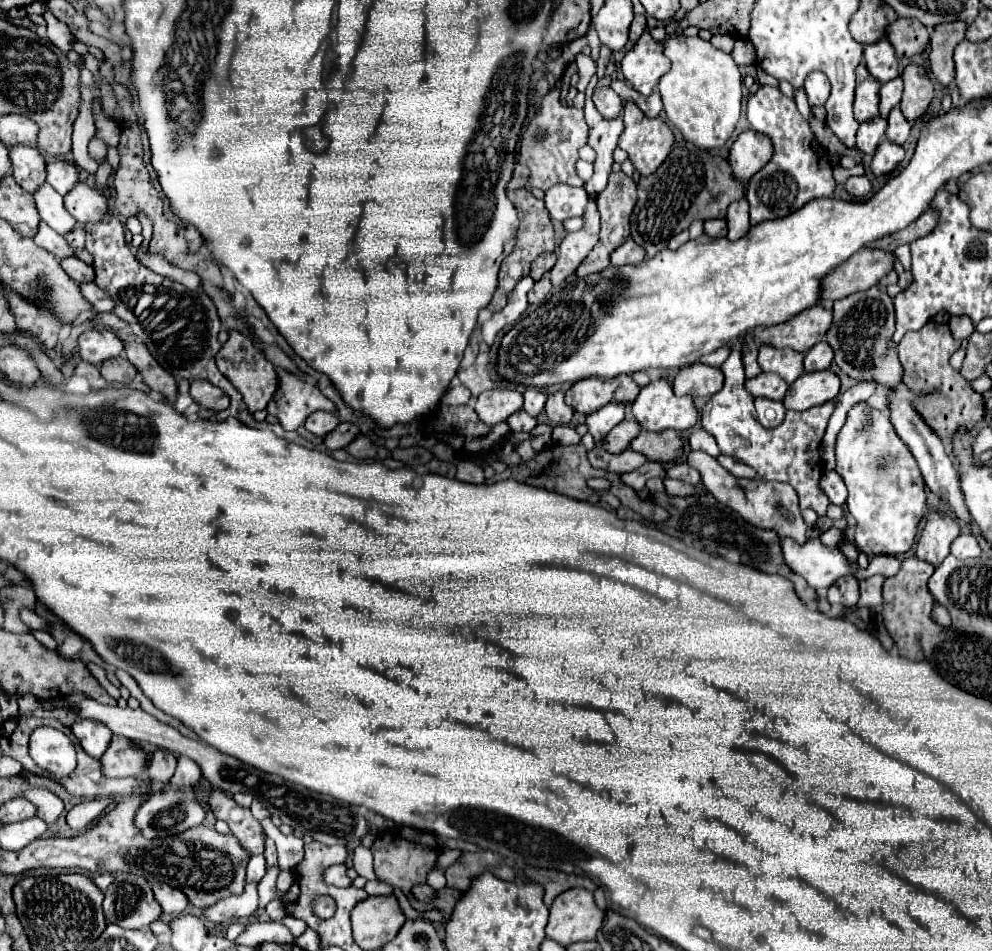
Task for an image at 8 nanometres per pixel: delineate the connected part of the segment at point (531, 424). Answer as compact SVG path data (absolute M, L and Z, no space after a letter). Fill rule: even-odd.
M518 411L518 413L510 415L506 423L510 425L510 429L514 433L518 433L518 431L532 431L536 427L536 419L530 417L530 415L526 415L524 411Z

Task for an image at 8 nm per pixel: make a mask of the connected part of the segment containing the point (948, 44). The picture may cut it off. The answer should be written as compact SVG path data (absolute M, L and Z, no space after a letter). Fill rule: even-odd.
M942 23L930 33L930 69L936 81L942 85L950 85L954 81L954 61L952 51L964 39L966 23Z

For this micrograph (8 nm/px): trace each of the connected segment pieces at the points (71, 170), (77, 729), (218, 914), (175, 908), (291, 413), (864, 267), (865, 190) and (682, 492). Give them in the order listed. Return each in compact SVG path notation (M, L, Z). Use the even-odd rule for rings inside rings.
M48 161L46 163L46 181L60 193L66 195L70 187L78 181L78 167L66 161Z
M76 717L74 725L70 727L72 733L76 735L76 739L80 741L80 745L84 747L84 751L88 751L90 757L100 759L112 739L112 731L108 731L108 727L104 727L104 723L98 723L94 719L86 719L86 717Z
M246 885L242 895L230 895L226 899L218 901L218 905L208 907L204 911L204 917L214 923L224 923L224 921L240 919L240 917L250 917L250 915L254 915L256 909L258 909L256 885Z
M154 883L152 889L154 889L154 895L156 895L156 899L158 899L164 913L180 915L190 905L190 901L186 899L186 895L182 891L178 891L178 889L174 889L166 883Z
M280 371L280 387L274 399L268 403L268 415L274 415L284 431L296 431L310 413L330 411L336 413L336 405L322 395L314 381L306 381L292 373Z
M860 249L848 261L834 267L822 279L822 301L836 301L846 295L866 291L892 271L894 253L878 249Z
M850 177L844 187L854 199L866 199L870 195L870 189L872 189L868 177Z
M664 479L664 485L666 485L666 493L674 495L674 497L694 495L694 487L690 483L684 483L684 481L678 481L678 479Z

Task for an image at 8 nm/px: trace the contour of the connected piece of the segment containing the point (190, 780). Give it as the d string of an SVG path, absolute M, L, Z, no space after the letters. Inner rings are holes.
M178 757L178 767L174 777L170 779L170 783L164 787L164 791L154 793L150 799L146 799L136 815L134 815L134 827L146 837L146 839L156 839L156 837L170 837L170 835L178 835L190 827L196 827L204 821L206 811L204 807L198 803L194 787L200 783L200 767L186 757Z

